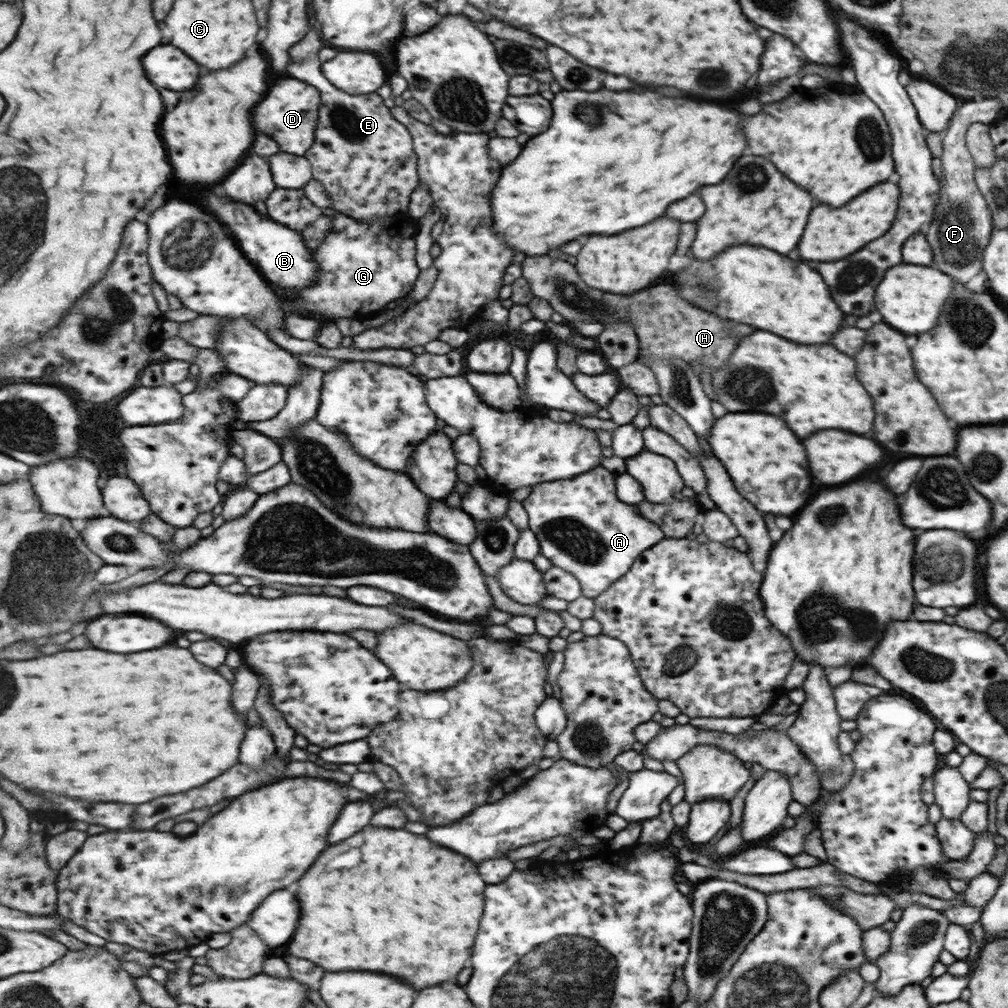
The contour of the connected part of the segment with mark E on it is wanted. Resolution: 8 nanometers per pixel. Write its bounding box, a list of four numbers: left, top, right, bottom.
[289,23,420,221]

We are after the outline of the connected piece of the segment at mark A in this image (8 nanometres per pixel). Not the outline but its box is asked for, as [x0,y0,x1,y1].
[522,465,665,599]

